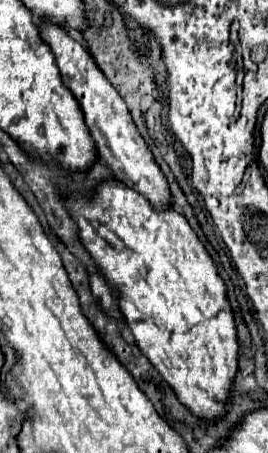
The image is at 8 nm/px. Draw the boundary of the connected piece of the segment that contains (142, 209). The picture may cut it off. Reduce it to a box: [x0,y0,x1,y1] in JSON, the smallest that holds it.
[66,181,240,421]

